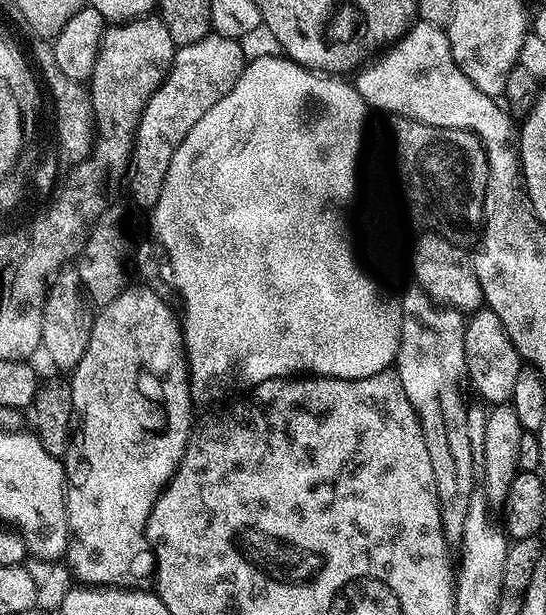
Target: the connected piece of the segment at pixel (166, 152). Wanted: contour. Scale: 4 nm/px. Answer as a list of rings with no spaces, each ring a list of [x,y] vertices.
[[[208,35],[205,39],[197,39],[197,43],[189,43],[176,48],[171,70],[167,72],[166,79],[159,84],[157,91],[147,101],[145,111],[141,115],[140,125],[136,129],[131,150],[129,162],[131,197],[144,211],[155,208],[159,192],[165,183],[165,175],[172,165],[173,155],[181,148],[185,135],[189,135],[189,131],[193,131],[193,127],[197,127],[201,115],[205,115],[205,111],[209,111],[209,107],[213,107],[218,101],[225,99],[225,95],[229,95],[229,91],[233,91],[237,79],[243,73],[244,64],[245,60],[239,42],[228,37]]]

